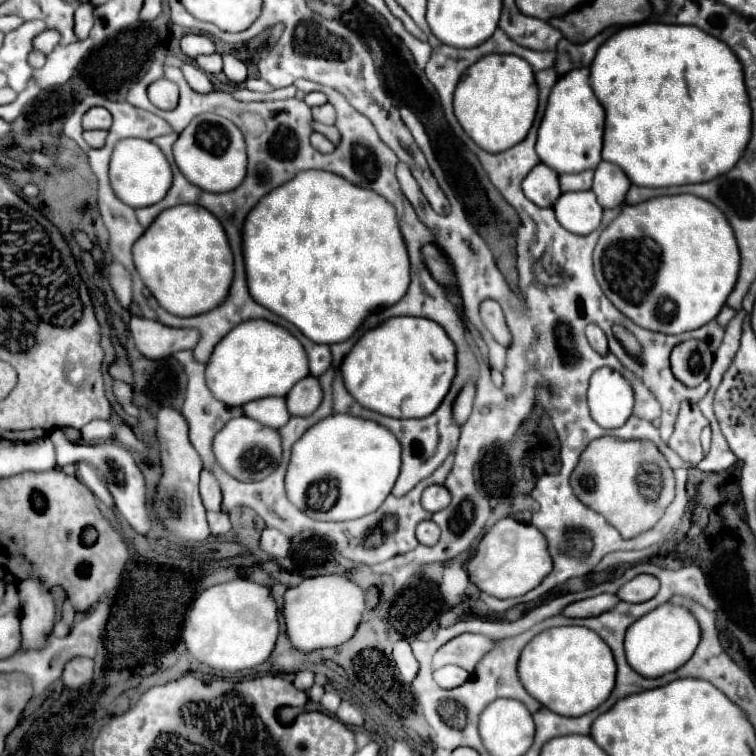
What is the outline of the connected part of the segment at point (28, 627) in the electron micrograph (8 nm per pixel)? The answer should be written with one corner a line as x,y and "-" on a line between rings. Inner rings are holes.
33,579
19,583
19,597
21,597
21,635
23,635
23,647
25,649
41,649
45,645
47,635
53,629
53,617
55,617
55,603
49,591
43,591
41,585

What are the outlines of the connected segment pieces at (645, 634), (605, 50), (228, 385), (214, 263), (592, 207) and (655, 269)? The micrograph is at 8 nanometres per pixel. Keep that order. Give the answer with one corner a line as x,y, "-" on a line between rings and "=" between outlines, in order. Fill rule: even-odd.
663,603
661,607
653,609
651,613
637,619
625,635
625,655
627,663
639,671
643,677
655,679
665,673
671,673
679,669
687,659
691,659
693,651
699,645
699,625
691,613
687,613
685,607
=
639,23
611,35
589,65
589,83
605,109
603,159
619,165
633,185
671,187
701,183
729,171
751,137
751,107
735,53
697,27
=
253,319
239,323
215,345
207,361
205,381
217,401
239,407
261,397
285,397
289,389
307,375
309,367
303,345
283,327
=
175,205
171,209
165,209
145,229
143,237
135,241
135,249
131,251
133,251
135,269
139,269
143,285
151,291
151,295
167,313
177,317
193,317
207,313
225,301
233,277
233,253
229,249
227,235
219,219
201,205
=
591,190
565,192
553,205
557,221
575,235
589,235
601,223
601,205
=
665,195
637,205
625,205
603,229
595,253
595,277
609,301
643,329
679,335
709,323
725,305
739,271
739,249
723,213
695,195

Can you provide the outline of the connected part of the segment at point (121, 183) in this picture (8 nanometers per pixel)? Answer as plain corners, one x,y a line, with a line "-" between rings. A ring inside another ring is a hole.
123,139
115,145
109,163
109,181
113,193
129,207
149,207
161,201
171,187
171,167
161,149
147,139

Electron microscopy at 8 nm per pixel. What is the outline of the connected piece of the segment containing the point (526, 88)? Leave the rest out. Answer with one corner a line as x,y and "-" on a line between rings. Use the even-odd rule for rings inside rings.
485,55
463,73
453,93
453,111
463,131
485,151
499,153
523,141
537,111
533,69
517,55

